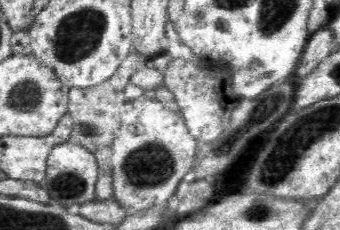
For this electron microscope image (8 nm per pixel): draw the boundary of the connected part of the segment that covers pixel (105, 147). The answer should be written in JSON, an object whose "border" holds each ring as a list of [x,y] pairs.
{"border":[[[131,51],[130,56],[118,67],[114,77],[97,87],[81,89],[69,88],[69,114],[72,119],[73,131],[70,141],[90,150],[98,161],[98,181],[95,187],[95,199],[103,201],[113,196],[113,172],[111,172],[111,147],[113,133],[117,131],[120,123],[120,109],[128,99],[125,89],[131,84],[131,77],[138,69],[144,67],[145,62]]]}

